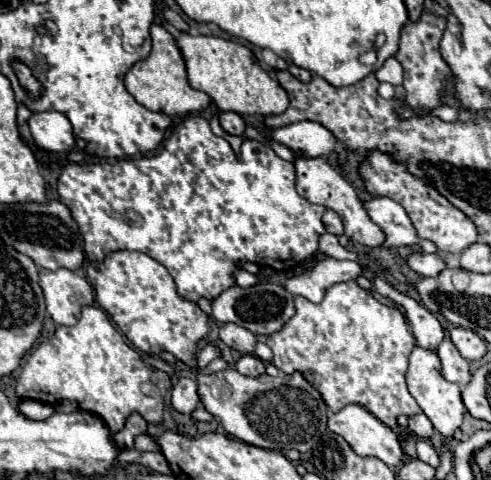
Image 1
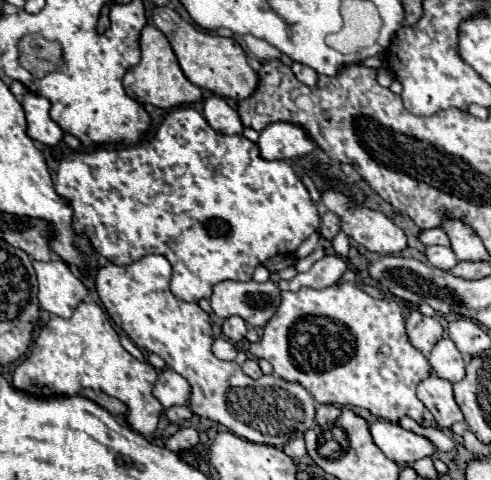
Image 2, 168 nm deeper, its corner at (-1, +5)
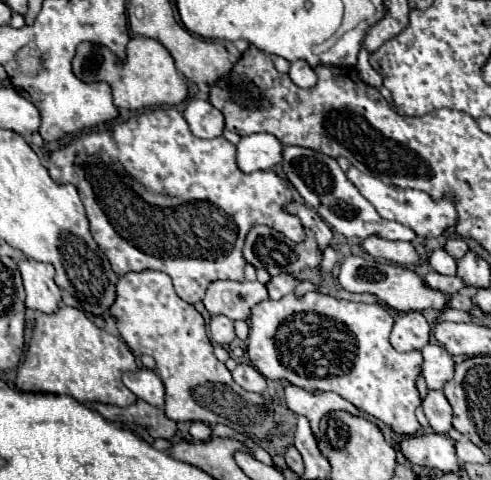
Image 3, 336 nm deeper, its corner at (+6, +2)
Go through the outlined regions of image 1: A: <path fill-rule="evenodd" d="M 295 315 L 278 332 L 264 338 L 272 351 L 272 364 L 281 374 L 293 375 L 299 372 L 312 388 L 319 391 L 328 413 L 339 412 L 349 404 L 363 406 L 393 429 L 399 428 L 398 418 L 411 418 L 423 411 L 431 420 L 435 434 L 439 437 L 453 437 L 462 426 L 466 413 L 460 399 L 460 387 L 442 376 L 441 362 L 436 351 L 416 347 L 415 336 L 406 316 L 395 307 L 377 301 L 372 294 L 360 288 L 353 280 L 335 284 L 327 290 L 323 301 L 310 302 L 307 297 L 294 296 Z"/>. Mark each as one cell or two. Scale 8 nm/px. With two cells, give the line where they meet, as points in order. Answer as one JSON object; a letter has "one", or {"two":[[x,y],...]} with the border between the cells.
{"A":{"two":[[415,346],[408,359],[405,380],[408,392],[421,411]]}}

